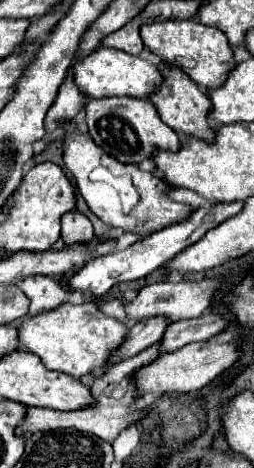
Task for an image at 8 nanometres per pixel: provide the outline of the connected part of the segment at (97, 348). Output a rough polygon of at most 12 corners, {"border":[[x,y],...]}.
{"border":[[63,303],[19,323],[47,369],[85,377],[129,329],[95,303]]}

